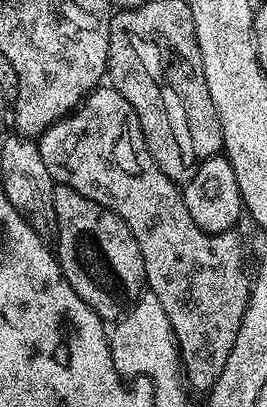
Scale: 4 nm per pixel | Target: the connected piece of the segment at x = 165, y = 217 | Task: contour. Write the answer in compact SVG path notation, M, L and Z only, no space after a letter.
M101 85L89 95L85 95L84 102L71 115L65 115L52 127L44 130L44 134L39 136L38 146L43 164L46 165L46 169L50 169L50 177L53 183L61 183L78 193L82 193L82 197L90 197L90 201L98 201L98 205L110 209L119 219L126 221L130 233L134 233L134 241L138 241L138 249L142 249L147 290L152 291L154 297L158 297L158 305L162 305L162 309L166 309L166 317L170 317L170 325L174 329L174 337L176 338L176 349L180 352L180 362L186 372L187 382L193 388L196 386L210 389L214 385L214 381L218 381L218 373L222 373L222 365L226 365L226 357L230 357L230 349L234 349L236 334L244 316L244 308L248 306L250 281L248 277L244 277L244 247L240 244L239 237L236 236L237 232L231 230L224 231L220 235L211 235L202 229L198 229L198 225L194 225L194 221L184 204L181 188L168 179L166 173L162 173L162 169L158 169L158 165L152 159L152 154L148 152L140 122L130 105L130 101L126 101L126 97L122 97L122 93L118 93L110 85Z

